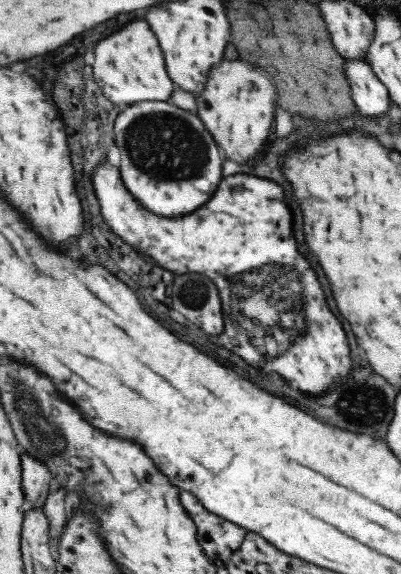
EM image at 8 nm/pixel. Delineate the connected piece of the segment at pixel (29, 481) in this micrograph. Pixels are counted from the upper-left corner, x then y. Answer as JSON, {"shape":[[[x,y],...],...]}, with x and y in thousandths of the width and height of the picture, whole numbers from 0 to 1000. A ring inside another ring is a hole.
{"shape":[[[77,793],[57,794],[57,848],[67,866],[67,887],[110,883],[130,843],[132,821],[127,814]]]}

